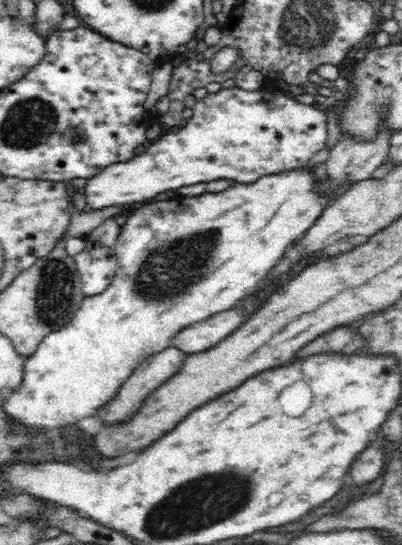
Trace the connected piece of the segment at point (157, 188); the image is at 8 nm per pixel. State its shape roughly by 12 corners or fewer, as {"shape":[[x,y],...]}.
{"shape":[[207,93],[183,128],[81,192],[88,211],[218,178],[252,185],[325,148],[327,116]]}

